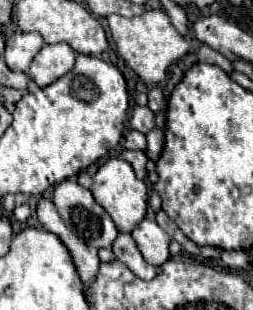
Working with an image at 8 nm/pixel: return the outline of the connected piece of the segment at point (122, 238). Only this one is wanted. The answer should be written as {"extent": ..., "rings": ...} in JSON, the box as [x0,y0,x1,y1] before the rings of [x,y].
{"extent":[112,234,160,280],"rings":[[[118,234],[116,242],[112,244],[112,252],[120,262],[124,262],[142,280],[152,280],[160,272],[158,266],[146,264],[146,260],[142,258],[142,254],[130,234]]]}

